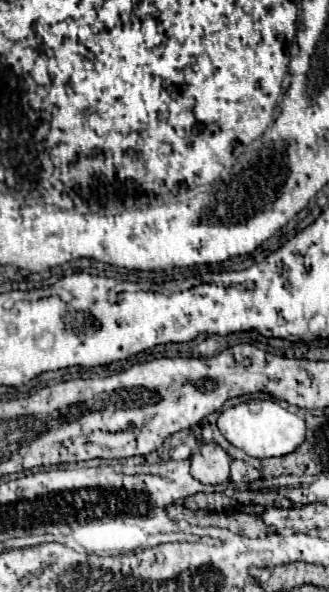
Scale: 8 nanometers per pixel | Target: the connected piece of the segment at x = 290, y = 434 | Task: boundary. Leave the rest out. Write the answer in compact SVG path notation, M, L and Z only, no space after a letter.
M250 400L226 408L218 418L218 428L228 442L254 458L286 456L306 440L306 422L272 400Z

